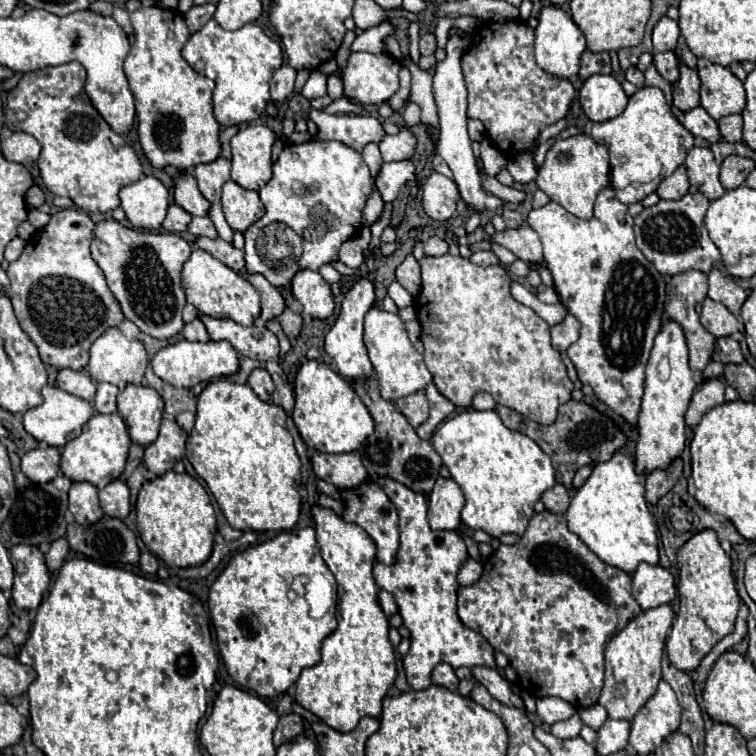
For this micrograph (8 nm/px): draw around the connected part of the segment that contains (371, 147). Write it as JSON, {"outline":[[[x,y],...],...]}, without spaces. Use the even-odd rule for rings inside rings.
{"outline":[[[368,143],[366,147],[364,147],[364,151],[362,151],[362,157],[364,157],[364,163],[370,167],[370,175],[372,175],[372,179],[376,179],[378,177],[378,173],[380,173],[380,167],[382,167],[382,155],[380,155],[380,151],[378,151],[378,145],[376,143]]]}

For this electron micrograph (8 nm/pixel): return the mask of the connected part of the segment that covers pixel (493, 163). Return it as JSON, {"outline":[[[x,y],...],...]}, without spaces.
{"outline":[[[482,139],[480,141],[480,159],[484,165],[484,171],[488,175],[496,175],[500,169],[506,167],[506,159],[500,155],[500,151],[496,149],[496,145],[490,139]]]}

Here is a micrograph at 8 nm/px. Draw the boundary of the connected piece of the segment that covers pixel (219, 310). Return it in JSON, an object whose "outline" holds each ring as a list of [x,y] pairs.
{"outline":[[[194,249],[190,259],[184,263],[182,289],[186,293],[186,301],[204,315],[232,319],[240,325],[252,325],[260,315],[260,293],[250,285],[250,281],[202,249]]]}

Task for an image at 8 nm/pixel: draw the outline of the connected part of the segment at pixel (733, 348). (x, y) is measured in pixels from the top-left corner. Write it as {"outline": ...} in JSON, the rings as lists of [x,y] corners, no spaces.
{"outline":[[[720,337],[718,339],[718,357],[720,361],[726,363],[744,363],[744,355],[740,351],[740,343],[734,341],[732,337]]]}

